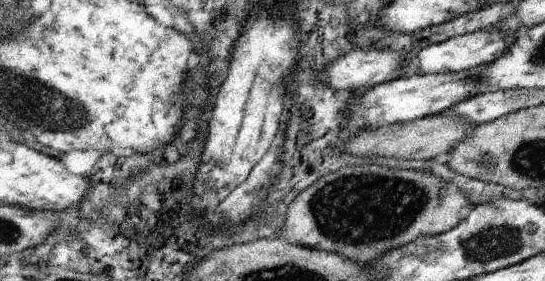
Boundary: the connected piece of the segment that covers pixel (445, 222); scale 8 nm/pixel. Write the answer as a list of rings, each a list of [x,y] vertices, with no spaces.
[[[354,165],[321,177],[302,190],[289,203],[285,224],[276,230],[275,236],[284,235],[292,244],[340,253],[363,265],[420,236],[454,229],[461,222],[459,211],[470,205],[456,183],[444,181],[432,171],[396,171],[380,165]]]

